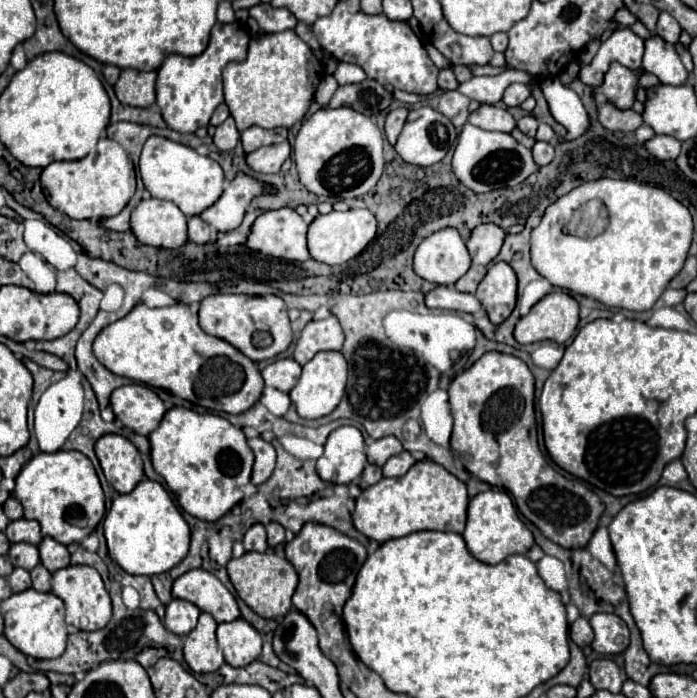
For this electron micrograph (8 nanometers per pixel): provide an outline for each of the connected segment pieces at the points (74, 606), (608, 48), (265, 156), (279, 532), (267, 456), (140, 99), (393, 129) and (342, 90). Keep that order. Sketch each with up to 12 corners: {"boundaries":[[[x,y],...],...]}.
{"boundaries":[[[92,566],[52,574],[66,622],[100,630],[112,618],[110,596]],[[618,28],[602,42],[578,80],[602,84],[612,62],[640,70],[644,40]],[[288,142],[246,154],[254,172],[276,174],[290,156]],[[270,522],[266,526],[268,546],[284,544],[284,528]],[[262,438],[248,440],[256,460],[252,484],[264,484],[276,464],[274,446]],[[126,68],[114,86],[122,104],[146,108],[156,100],[154,70]],[[406,108],[392,110],[386,118],[386,138],[396,144],[406,122]],[[366,78],[338,86],[330,108],[350,106],[378,116],[394,102],[392,88]]]}

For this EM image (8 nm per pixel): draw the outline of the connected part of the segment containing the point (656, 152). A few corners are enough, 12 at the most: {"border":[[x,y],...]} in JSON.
{"border":[[656,134],[644,148],[658,160],[674,160],[680,142]]}

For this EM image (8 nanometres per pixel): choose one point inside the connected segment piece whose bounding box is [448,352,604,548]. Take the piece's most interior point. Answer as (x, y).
(497, 442)

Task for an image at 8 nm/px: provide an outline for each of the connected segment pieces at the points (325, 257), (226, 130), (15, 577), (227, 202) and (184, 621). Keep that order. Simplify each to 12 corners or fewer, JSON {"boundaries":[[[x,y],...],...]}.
{"boundaries":[[[370,210],[316,216],[310,256],[344,264],[376,236]],[[232,116],[216,128],[212,140],[218,150],[234,150],[240,132]],[[14,568],[6,580],[12,592],[22,592],[32,586],[30,572]],[[246,174],[226,184],[200,218],[218,232],[240,226],[250,200],[272,188]],[[174,598],[166,606],[164,626],[184,636],[200,616],[200,610]]]}

